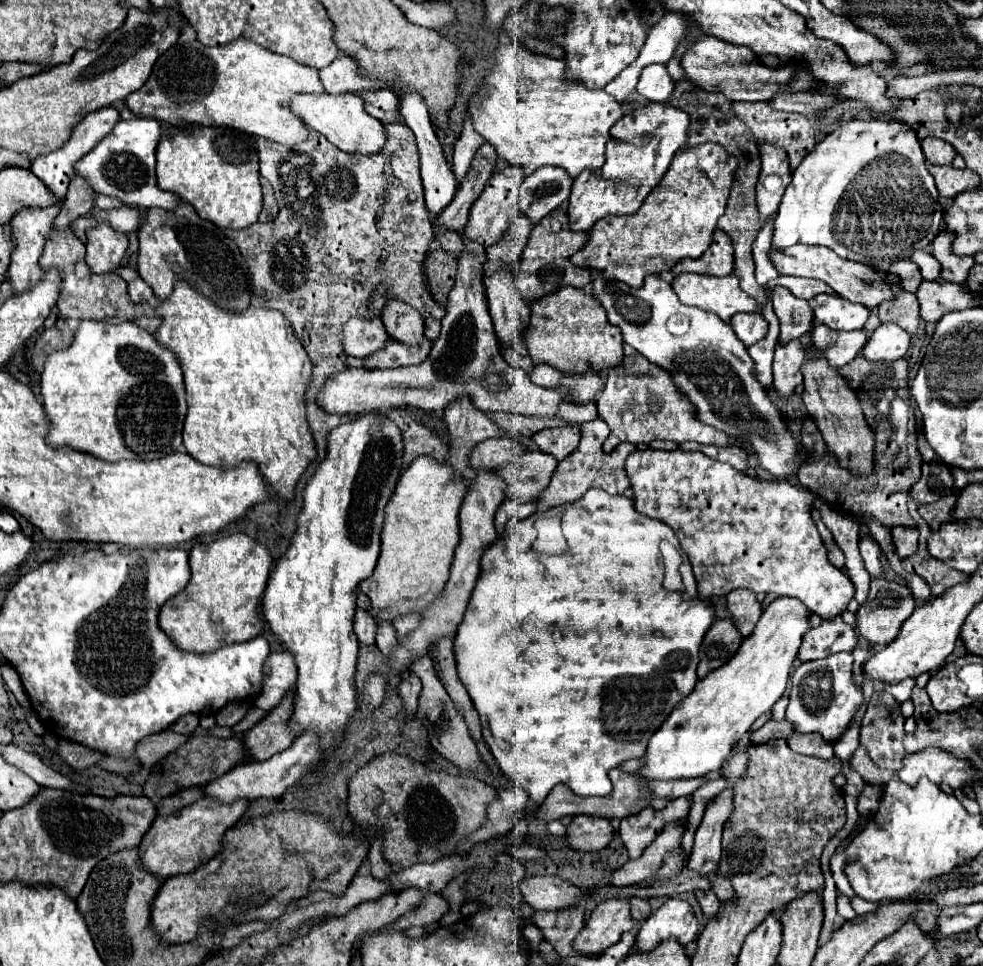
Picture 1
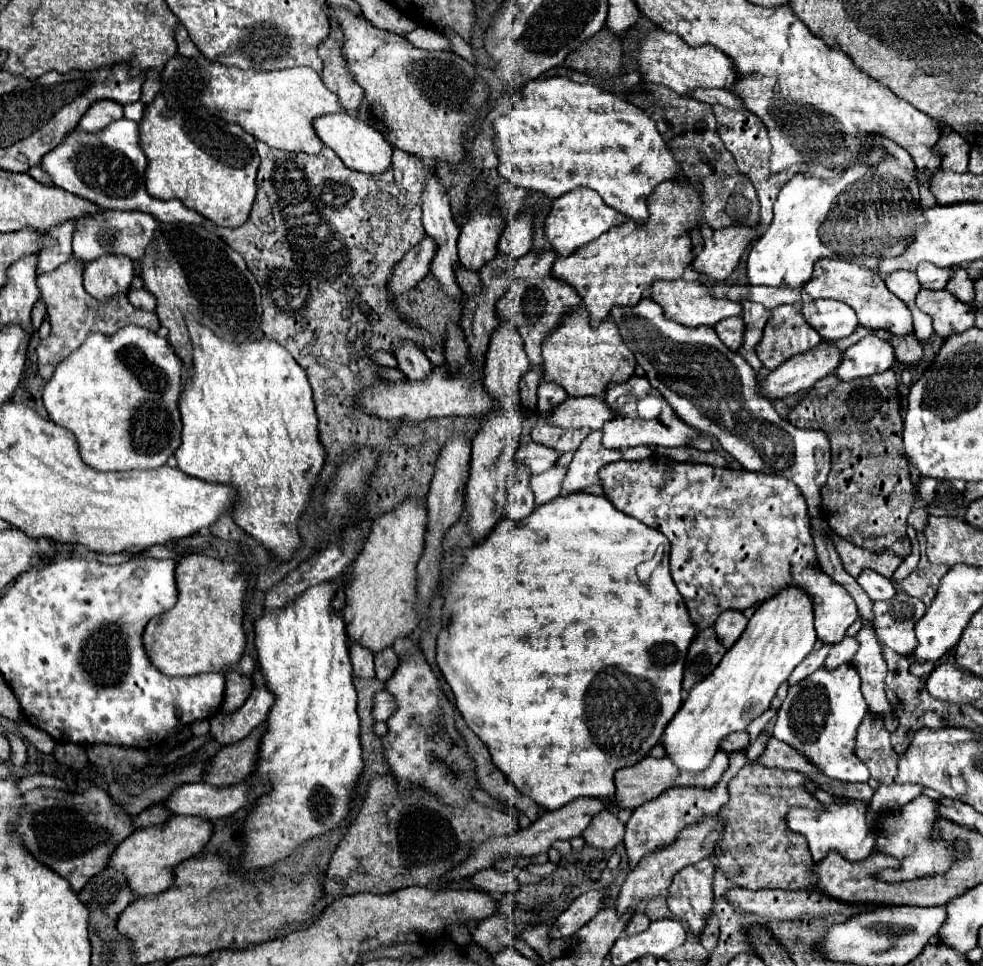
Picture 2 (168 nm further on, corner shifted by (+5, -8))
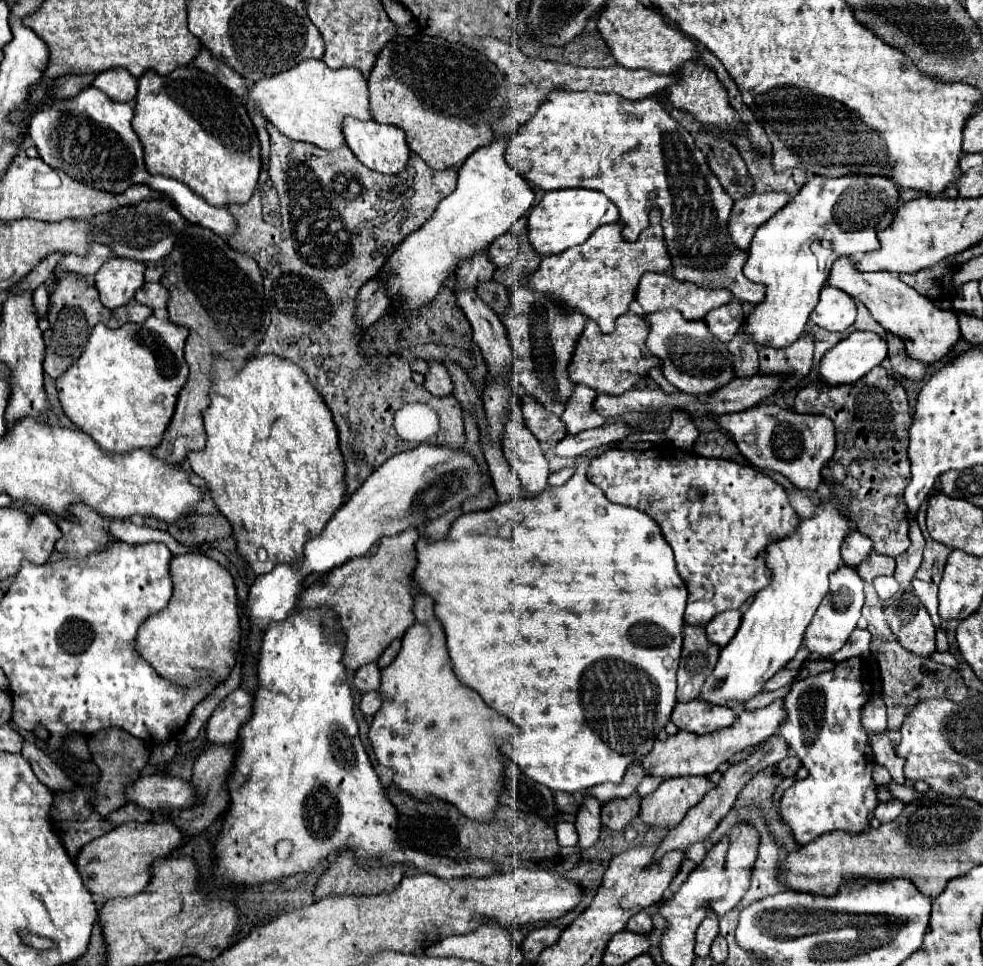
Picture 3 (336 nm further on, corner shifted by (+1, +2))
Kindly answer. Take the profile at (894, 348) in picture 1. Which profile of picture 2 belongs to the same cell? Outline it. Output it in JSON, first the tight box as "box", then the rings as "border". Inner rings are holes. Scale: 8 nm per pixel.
{"box":[836,333,896,381],"border":[[[872,333],[844,351],[844,359],[836,373],[842,381],[852,381],[854,377],[870,377],[876,373],[884,373],[892,369],[894,363],[896,353],[892,351],[892,345]]]}

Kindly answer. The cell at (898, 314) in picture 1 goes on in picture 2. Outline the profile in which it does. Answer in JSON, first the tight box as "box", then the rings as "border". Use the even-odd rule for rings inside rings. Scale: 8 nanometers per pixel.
{"box":[876,329,922,365],"border":[[[878,329],[876,335],[880,339],[886,339],[892,343],[892,347],[896,349],[896,359],[902,361],[902,363],[908,363],[908,365],[914,365],[914,363],[920,363],[922,359],[922,345],[920,341],[910,333],[910,335],[892,335],[884,329]]]}

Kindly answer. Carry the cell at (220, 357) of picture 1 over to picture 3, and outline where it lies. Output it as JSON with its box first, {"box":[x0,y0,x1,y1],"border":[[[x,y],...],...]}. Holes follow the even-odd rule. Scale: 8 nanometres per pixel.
{"box":[188,355,346,575],"border":[[[262,355],[262,357],[250,357],[242,371],[236,371],[232,365],[228,365],[228,361],[224,359],[216,359],[214,361],[214,385],[212,385],[212,393],[210,393],[210,407],[202,413],[204,417],[204,427],[206,427],[206,449],[204,451],[192,451],[188,455],[188,463],[192,467],[192,471],[196,475],[200,475],[208,489],[210,489],[210,495],[216,503],[216,507],[220,509],[220,513],[230,521],[232,525],[232,533],[234,533],[234,541],[236,541],[236,551],[250,563],[250,567],[254,569],[256,575],[262,575],[262,573],[268,573],[272,571],[276,565],[280,563],[288,563],[288,565],[296,565],[296,561],[300,561],[300,557],[304,557],[304,545],[306,541],[310,541],[312,537],[318,537],[324,529],[324,525],[332,519],[332,515],[340,509],[340,505],[344,503],[344,497],[346,497],[346,485],[344,485],[344,459],[342,459],[342,453],[338,449],[338,431],[336,431],[336,425],[332,421],[332,415],[330,415],[330,409],[324,405],[320,393],[310,385],[310,381],[306,379],[304,371],[286,361],[286,359],[280,359],[276,355]],[[264,549],[266,551],[266,559],[260,561],[258,559],[258,551]]]}

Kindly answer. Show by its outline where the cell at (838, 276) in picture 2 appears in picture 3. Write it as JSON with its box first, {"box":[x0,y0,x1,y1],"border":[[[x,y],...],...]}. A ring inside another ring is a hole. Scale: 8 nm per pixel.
{"box":[828,257,960,365],"border":[[[840,257],[828,277],[828,285],[838,287],[846,291],[850,297],[862,301],[872,317],[892,335],[900,337],[906,343],[908,357],[914,357],[920,363],[932,365],[956,347],[960,337],[960,325],[956,313],[950,309],[940,309],[934,301],[922,297],[912,287],[908,287],[904,281],[900,281],[896,275],[888,271],[876,271],[876,273],[862,273],[854,269],[852,261],[848,257]]]}

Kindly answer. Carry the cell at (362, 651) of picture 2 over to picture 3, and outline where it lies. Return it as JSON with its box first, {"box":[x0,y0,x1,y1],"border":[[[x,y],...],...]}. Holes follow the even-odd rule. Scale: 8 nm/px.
{"box":[354,663,380,693],"border":[[[368,663],[364,667],[360,667],[354,675],[354,687],[360,693],[368,693],[380,687],[380,669],[376,663]]]}

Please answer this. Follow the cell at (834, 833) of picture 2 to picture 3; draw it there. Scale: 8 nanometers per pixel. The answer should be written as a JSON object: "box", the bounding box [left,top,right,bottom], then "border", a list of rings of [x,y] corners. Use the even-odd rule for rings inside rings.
{"box":[778,657,878,845],"border":[[[852,657],[836,663],[832,671],[792,683],[786,695],[784,707],[788,719],[778,733],[790,743],[808,769],[808,777],[786,789],[780,801],[782,821],[792,829],[798,845],[806,845],[834,829],[860,833],[868,827],[878,799],[872,779],[874,755],[868,745],[868,735],[860,725],[860,707],[868,701],[870,693],[872,675],[868,663],[860,657]]]}

